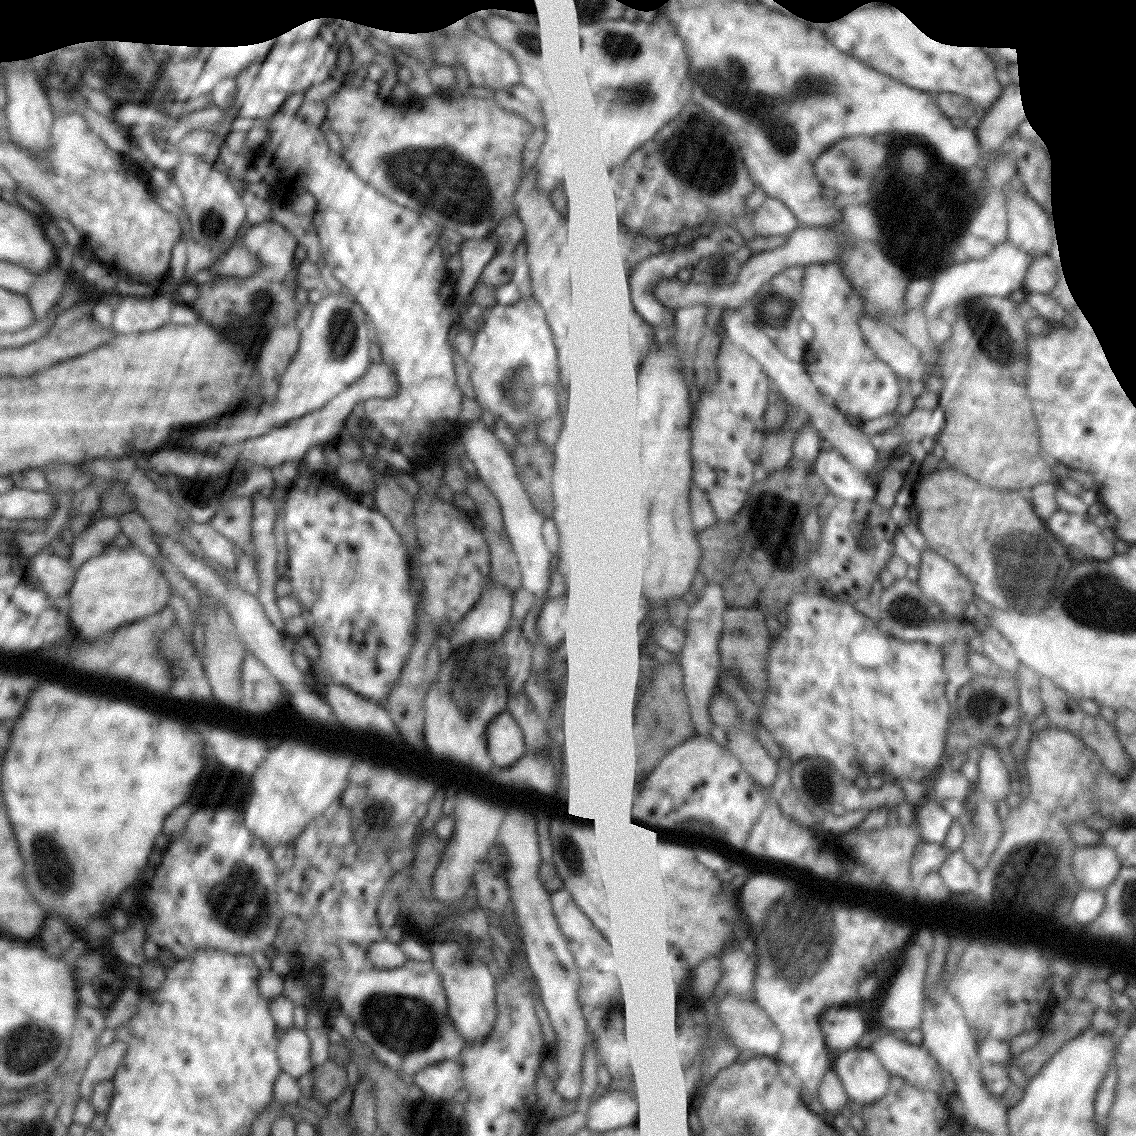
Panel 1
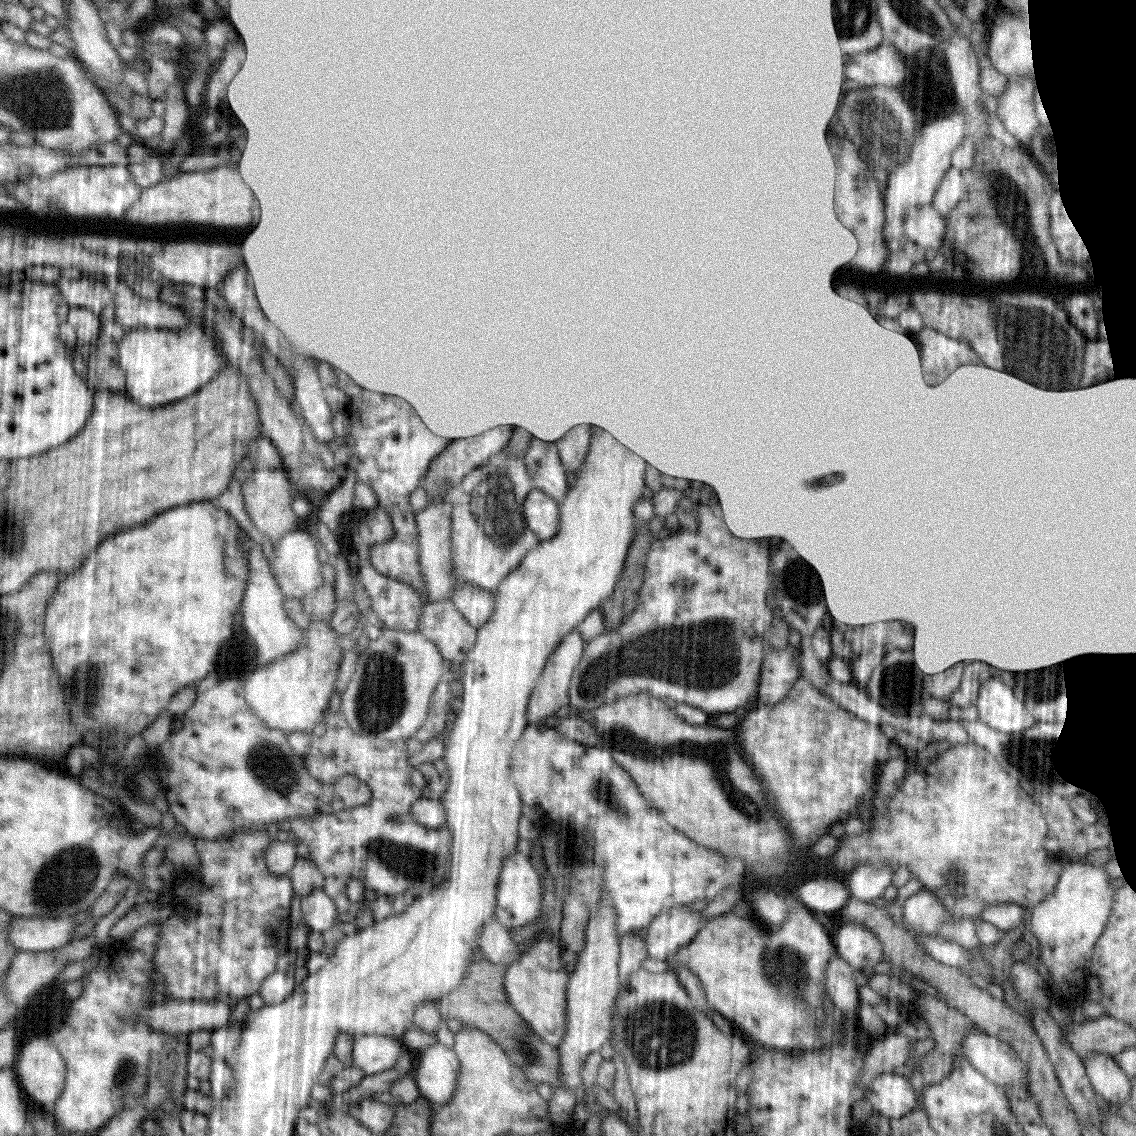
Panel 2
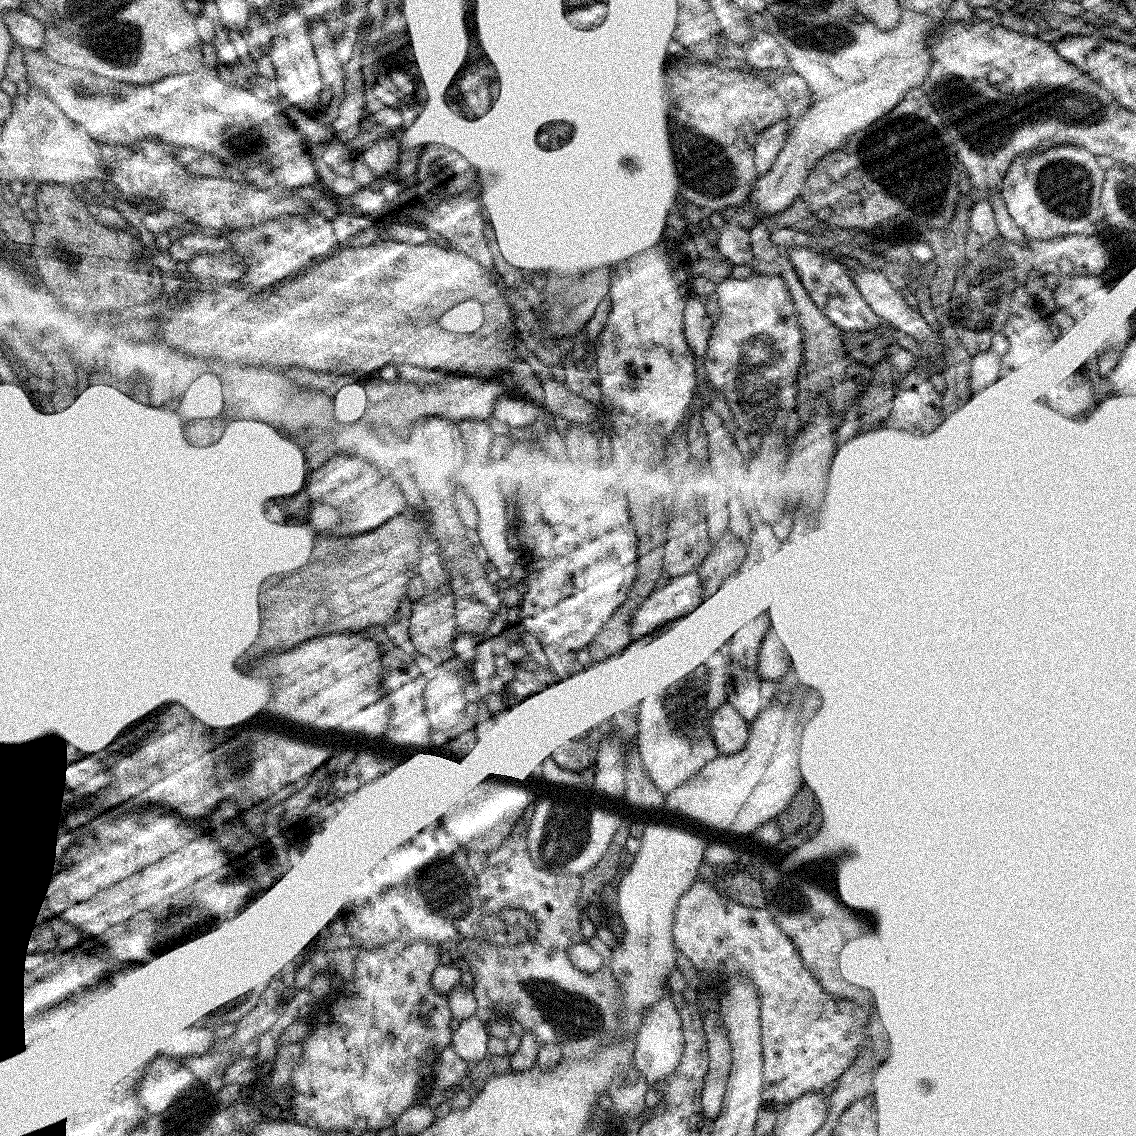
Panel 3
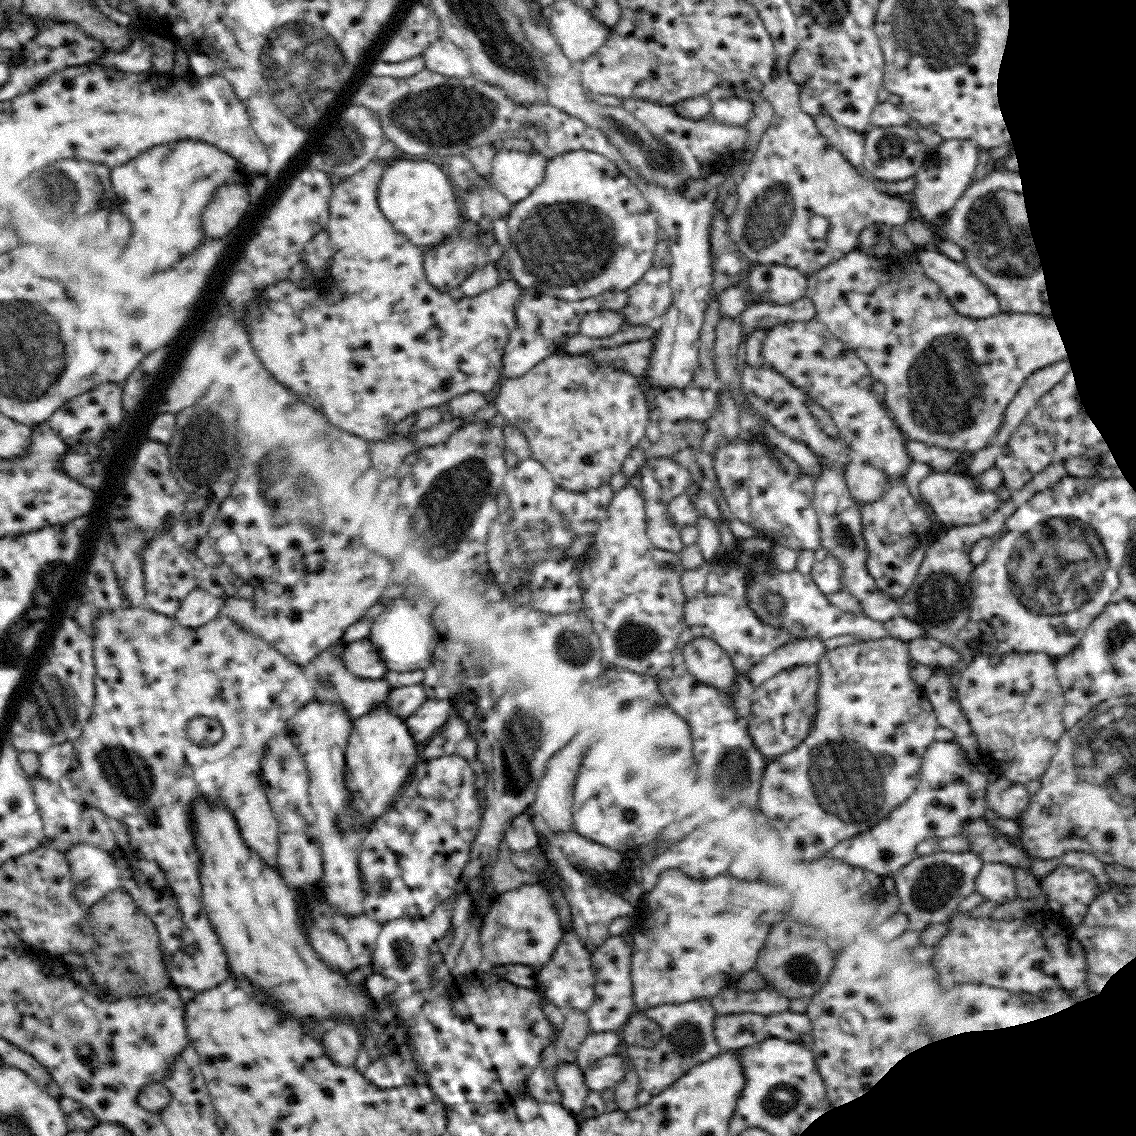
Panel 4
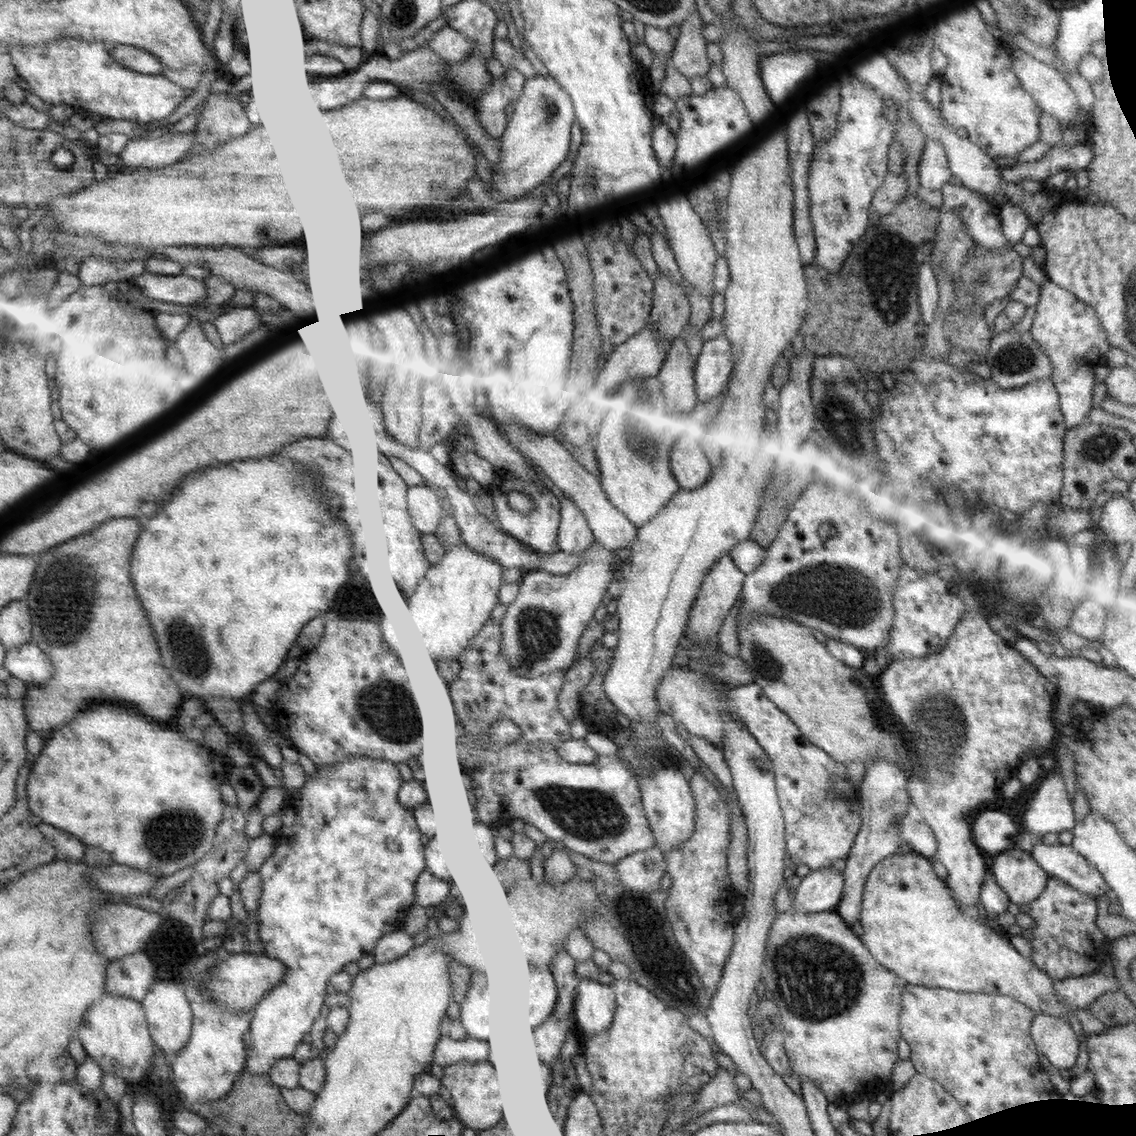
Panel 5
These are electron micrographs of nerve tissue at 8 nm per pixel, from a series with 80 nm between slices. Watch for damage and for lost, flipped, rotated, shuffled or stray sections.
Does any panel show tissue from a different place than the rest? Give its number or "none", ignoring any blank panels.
4

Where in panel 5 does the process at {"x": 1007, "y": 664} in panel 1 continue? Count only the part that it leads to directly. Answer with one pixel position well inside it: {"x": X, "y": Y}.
{"x": 1123, "y": 385}

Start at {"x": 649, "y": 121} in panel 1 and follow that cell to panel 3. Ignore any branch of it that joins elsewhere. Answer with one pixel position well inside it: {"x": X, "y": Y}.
{"x": 857, "y": 72}

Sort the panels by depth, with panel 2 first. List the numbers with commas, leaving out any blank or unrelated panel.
2, 3, 5, 1

